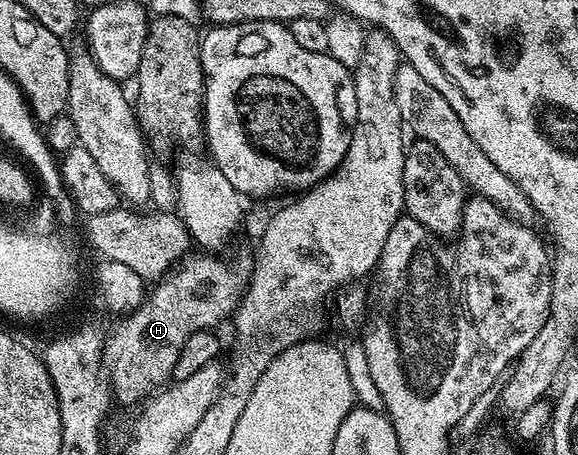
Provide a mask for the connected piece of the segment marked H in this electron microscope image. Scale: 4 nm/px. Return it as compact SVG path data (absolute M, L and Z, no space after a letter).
M191 252L186 255L185 258L182 259L181 262L178 263L177 266L174 267L173 270L170 271L169 274L165 275L157 283L158 286L154 291L152 289L145 295L145 298L142 301L142 305L138 307L137 310L133 310L130 313L127 313L122 323L119 324L118 327L115 328L111 334L108 334L108 337L104 342L104 362L108 367L108 381L110 384L110 388L115 399L118 398L122 402L139 402L139 404L145 403L147 399L151 397L155 392L163 389L171 381L174 369L176 368L176 360L180 360L180 352L184 348L184 344L188 344L188 338L195 334L196 332L200 332L201 330L214 330L218 328L218 325L221 324L222 321L229 319L231 315L233 315L234 311L238 309L239 302L242 301L242 295L246 293L248 289L248 283L250 281L250 274L252 271L252 262L249 257L246 258L238 258L234 263L225 262L224 259L218 258L217 253L214 252L198 252L202 254L197 254L197 252Z

